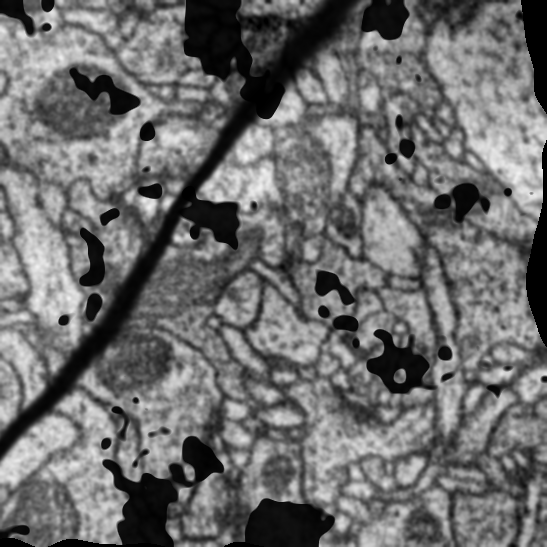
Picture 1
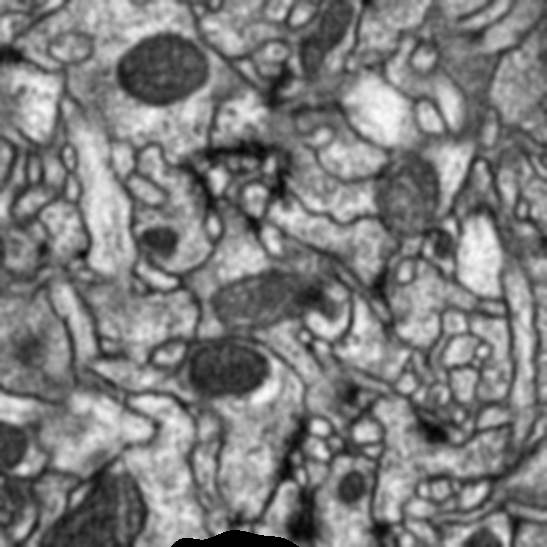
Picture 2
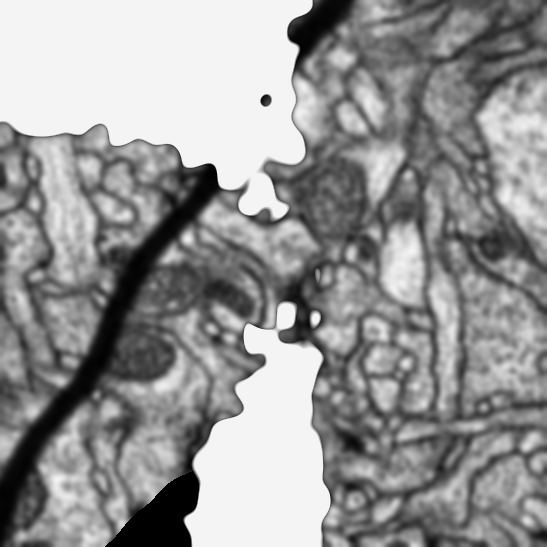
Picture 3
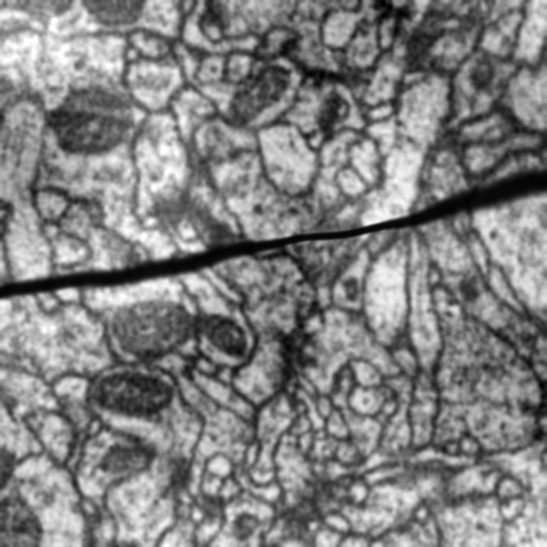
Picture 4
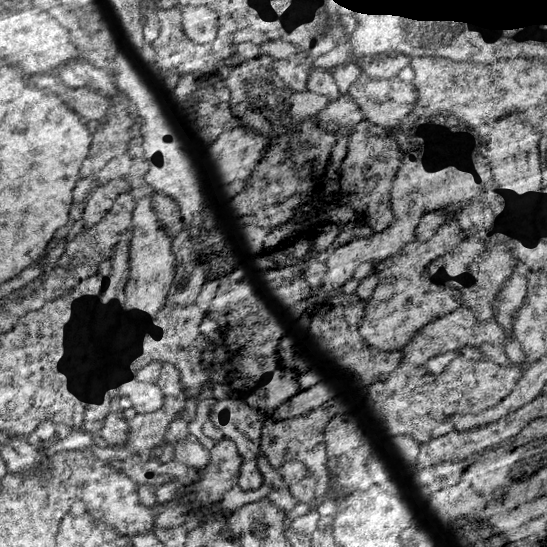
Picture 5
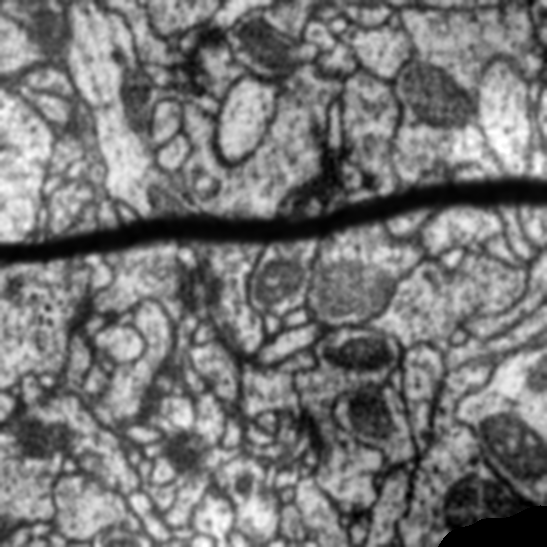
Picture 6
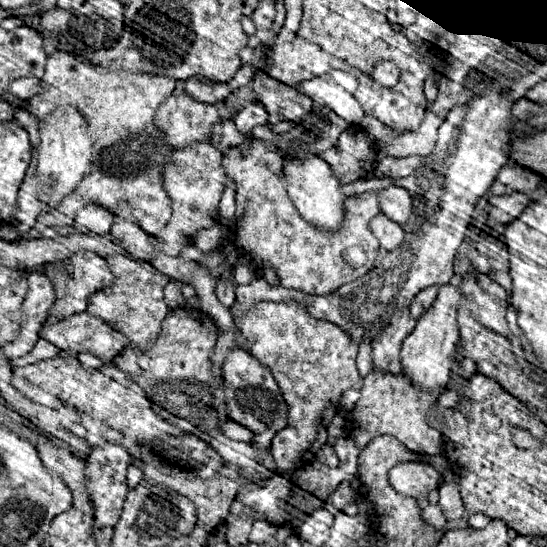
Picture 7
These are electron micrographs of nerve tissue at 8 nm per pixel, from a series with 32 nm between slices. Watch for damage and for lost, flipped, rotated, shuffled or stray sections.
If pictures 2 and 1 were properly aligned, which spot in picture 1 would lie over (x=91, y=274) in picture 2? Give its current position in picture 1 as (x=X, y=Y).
(x=35, y=316)

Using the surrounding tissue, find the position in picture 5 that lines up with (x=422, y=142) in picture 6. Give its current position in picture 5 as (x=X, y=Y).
(x=428, y=180)

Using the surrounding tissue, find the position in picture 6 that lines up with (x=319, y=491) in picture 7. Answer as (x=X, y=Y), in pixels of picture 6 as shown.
(x=211, y=374)

